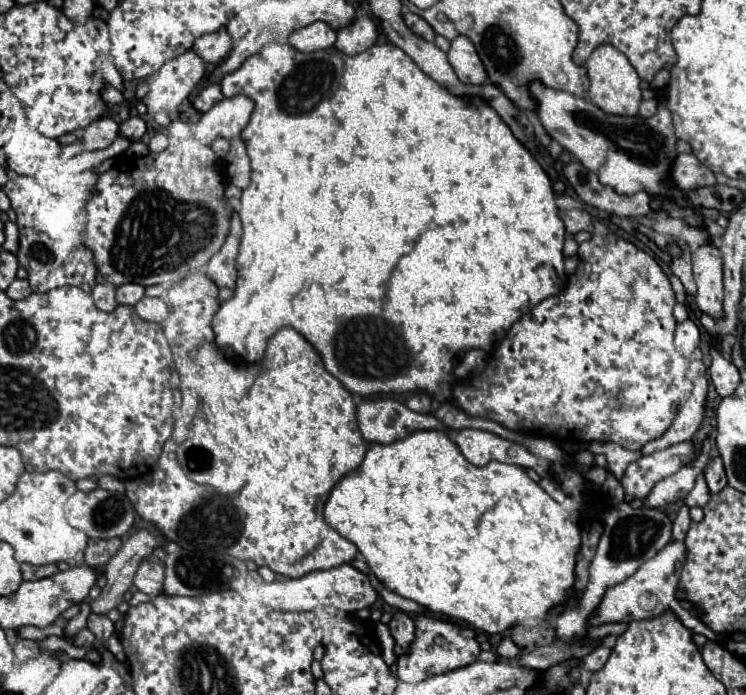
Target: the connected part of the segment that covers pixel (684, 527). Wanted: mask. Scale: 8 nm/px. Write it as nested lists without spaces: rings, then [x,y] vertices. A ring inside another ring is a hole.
[[[684,504],[674,520],[674,530],[672,530],[672,540],[684,540],[684,534],[688,532],[688,526],[690,526],[690,508]]]

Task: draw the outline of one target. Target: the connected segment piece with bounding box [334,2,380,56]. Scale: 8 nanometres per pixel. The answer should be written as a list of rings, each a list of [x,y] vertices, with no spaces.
[[[358,4],[356,6],[356,16],[354,20],[338,30],[338,40],[336,40],[336,48],[344,54],[360,54],[364,50],[368,50],[370,46],[376,44],[378,40],[378,26],[374,22],[374,18],[370,16],[370,10],[366,8],[366,4]]]

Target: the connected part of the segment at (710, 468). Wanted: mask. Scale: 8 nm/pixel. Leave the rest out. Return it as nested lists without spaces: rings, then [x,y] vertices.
[[[714,456],[710,460],[710,464],[704,470],[704,476],[706,476],[708,488],[710,488],[712,494],[720,492],[726,486],[726,474],[724,474],[724,466],[722,466],[722,458],[720,456]]]

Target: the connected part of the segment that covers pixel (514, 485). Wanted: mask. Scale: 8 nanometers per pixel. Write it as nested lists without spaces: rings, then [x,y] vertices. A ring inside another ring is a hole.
[[[416,430],[408,434],[404,440],[396,440],[392,444],[376,444],[376,442],[368,444],[364,462],[350,474],[346,474],[332,488],[330,498],[324,506],[324,520],[338,534],[342,534],[352,544],[356,544],[368,568],[388,590],[408,600],[414,600],[432,612],[462,620],[488,634],[506,632],[512,624],[524,618],[546,618],[552,606],[564,604],[568,598],[576,598],[572,586],[574,586],[574,554],[580,548],[580,526],[570,520],[568,510],[564,510],[556,500],[552,500],[520,466],[502,464],[502,462],[490,462],[486,466],[470,464],[444,430]]]

